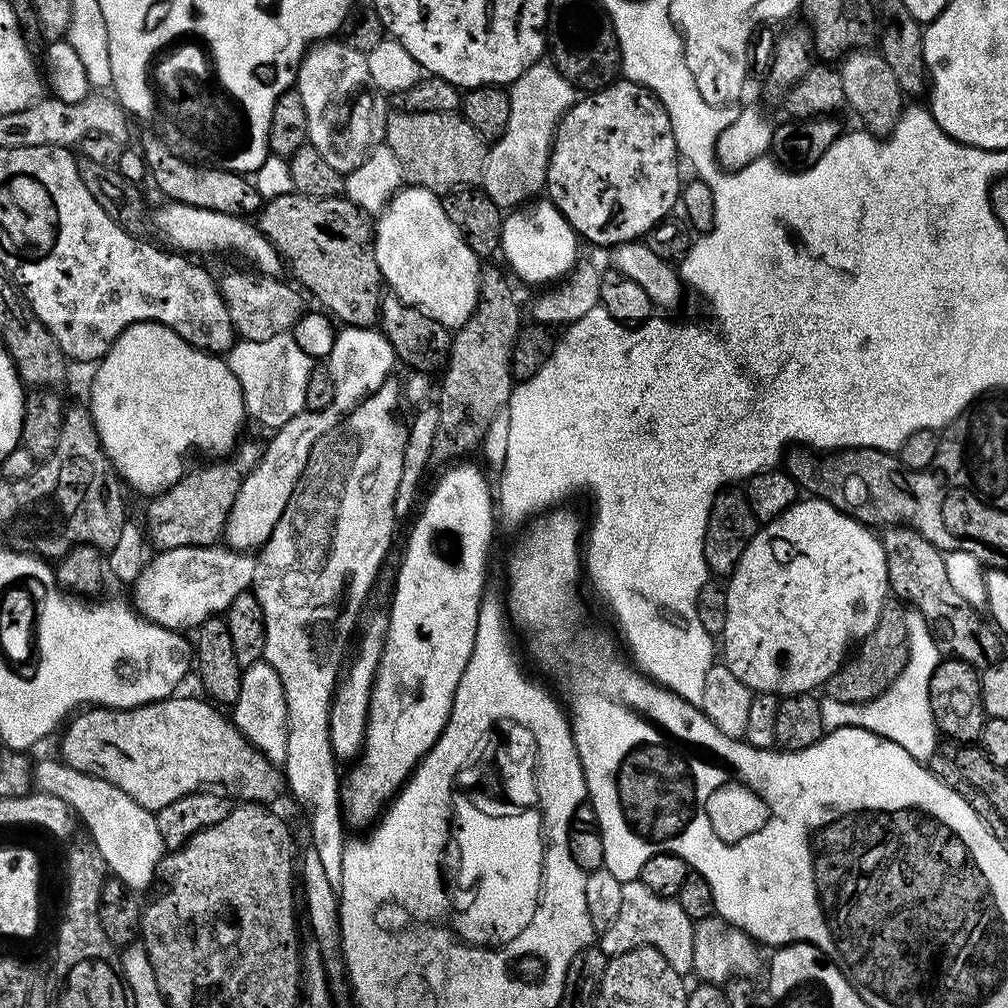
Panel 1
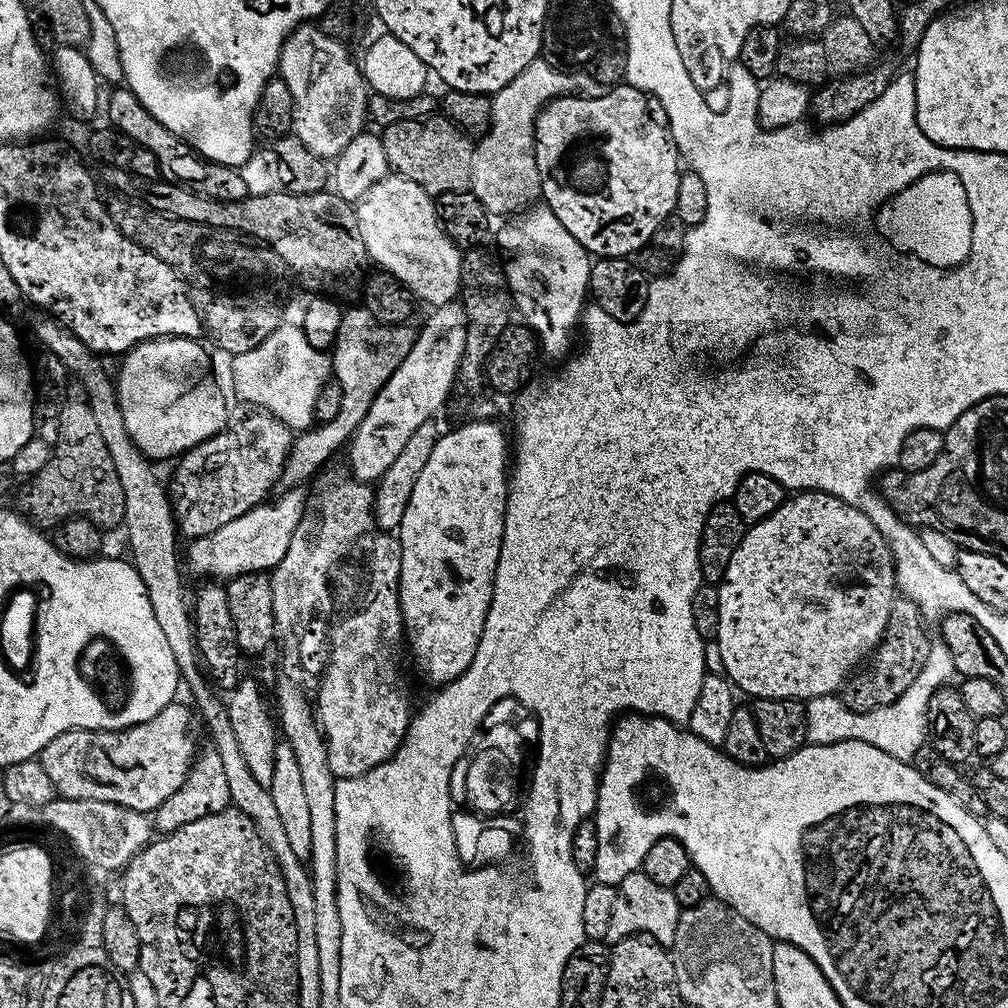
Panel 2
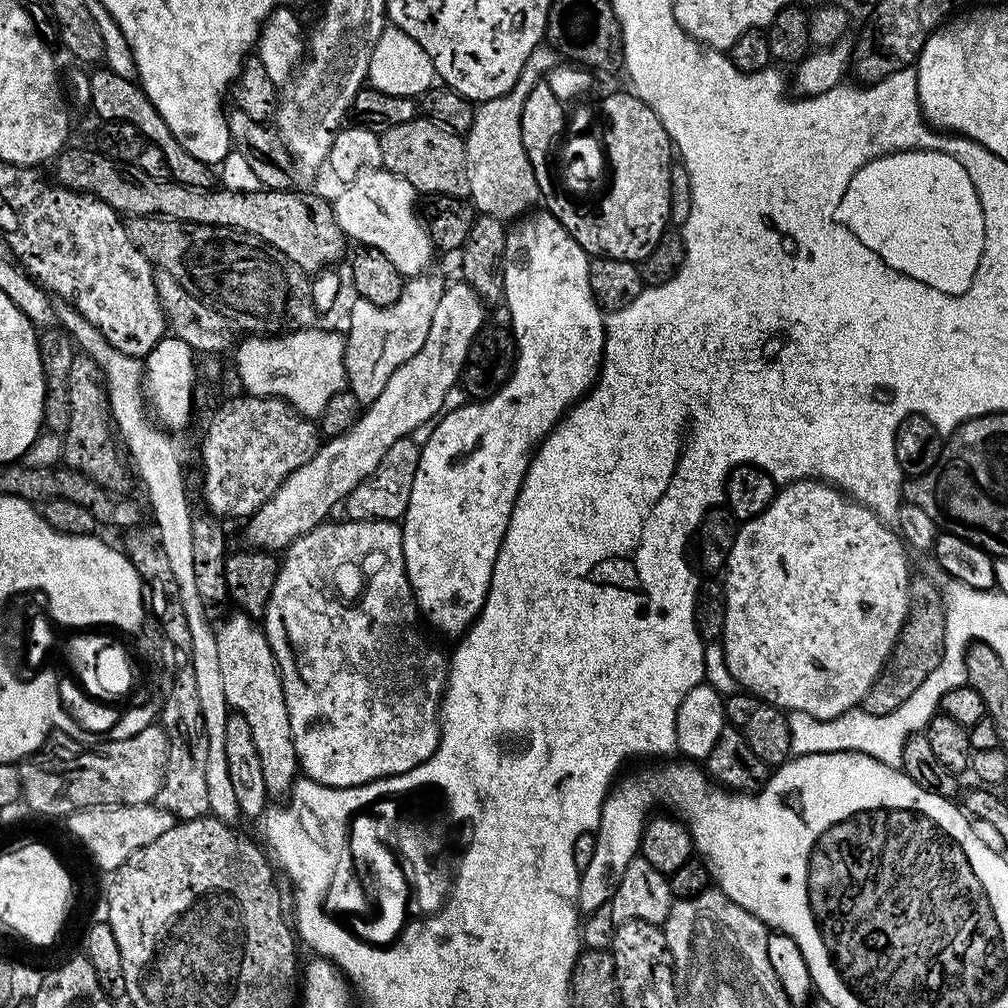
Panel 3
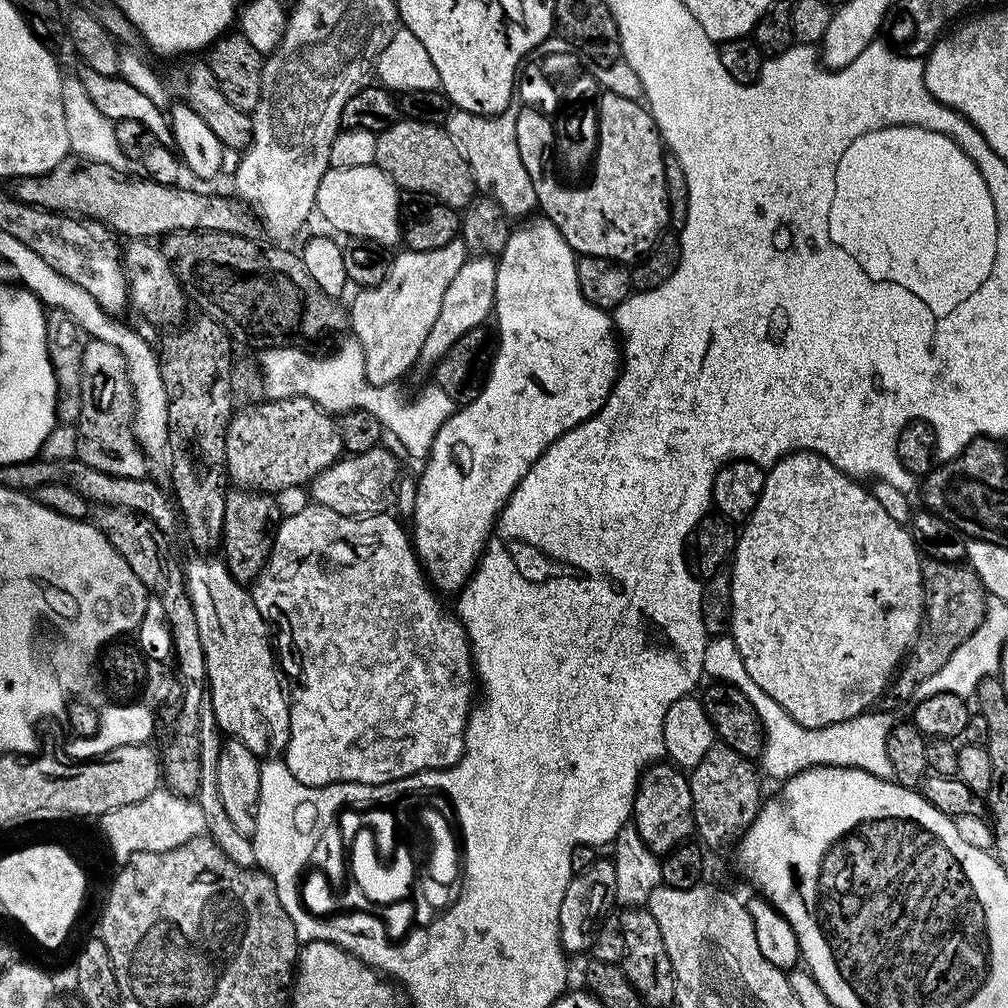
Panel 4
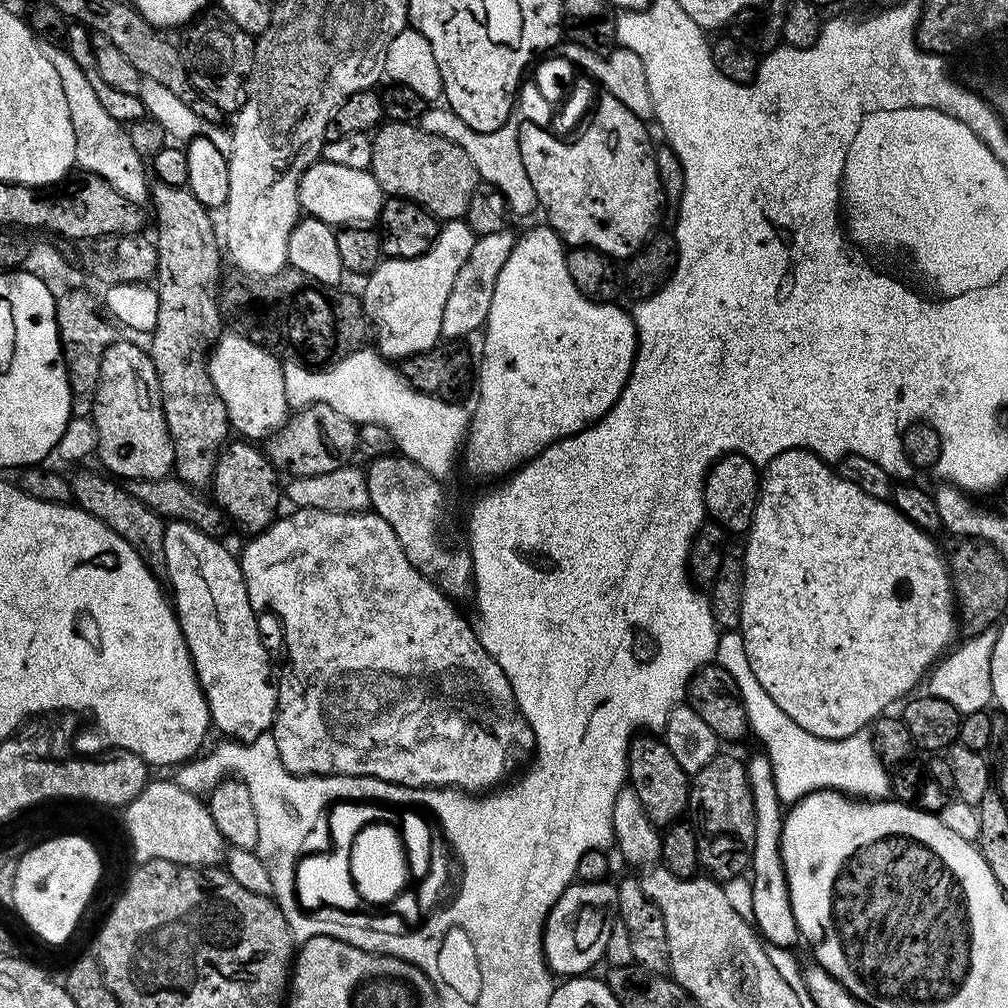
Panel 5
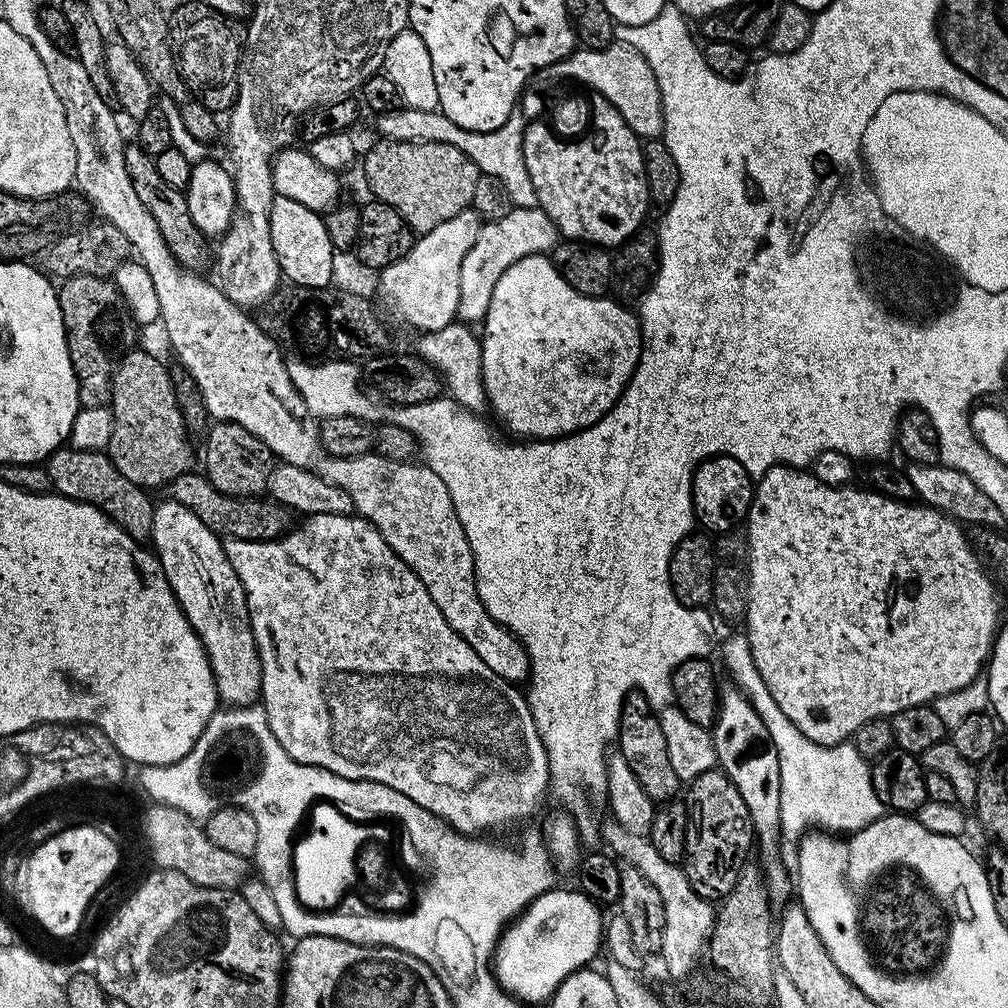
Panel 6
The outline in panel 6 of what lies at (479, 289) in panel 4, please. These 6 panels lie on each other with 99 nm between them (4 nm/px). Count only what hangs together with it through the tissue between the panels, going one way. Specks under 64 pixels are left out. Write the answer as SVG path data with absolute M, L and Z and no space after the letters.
M538 206L535 208L513 207L502 218L490 220L480 225L474 246L462 258L462 270L458 270L458 310L457 317L464 322L483 320L490 310L490 298L494 286L514 262L527 256L551 253L558 243L558 233L554 222Z

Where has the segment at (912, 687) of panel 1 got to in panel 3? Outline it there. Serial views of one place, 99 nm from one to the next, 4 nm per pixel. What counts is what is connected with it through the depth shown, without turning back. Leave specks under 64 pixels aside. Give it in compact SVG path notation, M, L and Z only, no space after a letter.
M960 620L960 624L945 624L945 632L948 634L948 644L944 648L940 663L910 694L910 698L892 713L877 716L868 714L857 706L849 712L838 714L838 718L819 720L810 714L788 712L792 752L797 756L823 752L861 752L870 754L870 758L878 758L878 762L886 762L886 766L900 768L902 750L908 737L913 736L915 732L924 732L932 717L940 712L942 698L950 694L950 690L965 687L968 678L968 667L964 661L968 653L968 632L976 632L976 628Z

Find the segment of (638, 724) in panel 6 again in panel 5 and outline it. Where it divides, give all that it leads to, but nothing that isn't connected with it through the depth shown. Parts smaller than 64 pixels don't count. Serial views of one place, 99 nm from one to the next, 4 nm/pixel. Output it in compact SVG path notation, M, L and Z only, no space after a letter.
M659 735L633 736L628 747L628 780L642 802L642 810L646 810L646 818L650 818L652 824L667 826L677 823L683 817L680 815L689 811L689 773L684 772L682 766L678 766L674 754L670 754L667 744Z

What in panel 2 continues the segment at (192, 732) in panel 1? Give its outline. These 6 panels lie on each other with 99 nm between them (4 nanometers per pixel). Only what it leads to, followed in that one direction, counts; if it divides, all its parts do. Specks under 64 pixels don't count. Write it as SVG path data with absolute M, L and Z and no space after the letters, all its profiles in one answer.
M173 702L168 704L162 710L158 710L158 714L154 714L154 718L144 720L140 724L135 724L129 728L121 727L116 730L82 730L81 728L71 728L68 732L58 734L58 738L54 738L48 745L42 749L39 754L39 762L46 770L46 774L50 778L50 782L56 787L57 793L66 800L97 800L98 802L110 802L117 804L123 808L130 810L138 810L145 814L155 813L158 806L162 806L162 802L166 802L166 798L170 798L170 794L174 794L174 790L178 790L178 786L182 786L182 782L186 778L188 768L192 765L193 759L198 751L198 744L192 741L192 728L188 725L188 708L187 703Z

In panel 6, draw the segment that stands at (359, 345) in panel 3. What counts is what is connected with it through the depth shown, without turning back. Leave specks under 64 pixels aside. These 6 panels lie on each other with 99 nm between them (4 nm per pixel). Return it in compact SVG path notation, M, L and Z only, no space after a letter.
M469 210L462 214L454 214L442 226L434 226L434 230L423 233L413 243L412 249L398 262L379 269L378 292L385 296L396 307L396 312L412 328L417 328L417 333L423 334L442 330L446 325L457 319L458 310L458 270L462 270L462 258L474 246L474 238L478 238L482 217L479 212Z

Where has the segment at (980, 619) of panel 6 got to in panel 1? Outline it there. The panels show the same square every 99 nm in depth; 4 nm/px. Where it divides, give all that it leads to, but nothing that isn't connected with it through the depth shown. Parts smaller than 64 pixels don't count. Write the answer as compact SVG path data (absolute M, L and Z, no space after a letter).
M800 498L778 518L767 521L757 531L756 537L748 543L738 566L726 580L726 626L722 633L722 641L724 640L722 662L747 688L751 688L753 693L771 692L781 698L815 693L839 670L853 645L867 638L874 630L882 613L884 601L889 599L890 589L884 546L881 537L877 533L875 536L872 532L875 531L869 525L861 524L853 516L848 516L842 510L830 506L830 502L815 498Z

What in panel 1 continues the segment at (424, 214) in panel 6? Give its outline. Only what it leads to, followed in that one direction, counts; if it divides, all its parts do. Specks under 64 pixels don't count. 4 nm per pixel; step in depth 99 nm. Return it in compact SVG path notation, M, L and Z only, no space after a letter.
M389 111L383 143L394 150L394 158L398 158L405 177L418 188L447 194L455 188L479 185L484 175L484 160L488 156L486 141L478 134L478 130L474 130L474 126L470 126L470 122L464 120L460 112Z

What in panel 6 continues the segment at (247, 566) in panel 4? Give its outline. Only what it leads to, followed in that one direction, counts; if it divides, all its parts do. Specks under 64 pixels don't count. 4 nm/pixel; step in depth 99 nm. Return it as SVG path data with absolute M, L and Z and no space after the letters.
M215 421L211 426L207 429L209 432L204 446L203 475L222 494L263 497L267 493L268 479L276 464L269 447L238 423Z

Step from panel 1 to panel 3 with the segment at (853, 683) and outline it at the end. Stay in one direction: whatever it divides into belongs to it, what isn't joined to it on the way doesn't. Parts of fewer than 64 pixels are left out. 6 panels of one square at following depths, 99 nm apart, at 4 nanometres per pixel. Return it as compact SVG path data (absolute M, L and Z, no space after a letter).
M924 574L913 575L908 583L908 603L908 618L892 648L890 661L861 700L860 707L868 714L890 714L898 706L902 706L910 698L910 694L926 680L926 676L938 666L944 653L945 614L939 585Z

